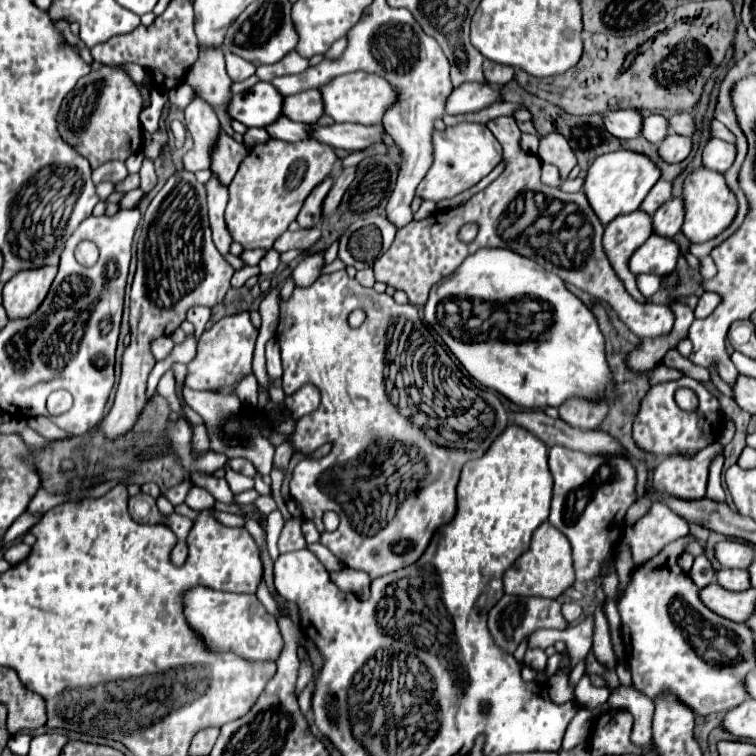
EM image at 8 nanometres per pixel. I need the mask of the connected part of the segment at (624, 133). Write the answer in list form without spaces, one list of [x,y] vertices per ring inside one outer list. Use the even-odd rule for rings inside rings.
[[[616,110],[604,116],[606,130],[616,138],[636,138],[642,130],[642,114],[638,110]]]

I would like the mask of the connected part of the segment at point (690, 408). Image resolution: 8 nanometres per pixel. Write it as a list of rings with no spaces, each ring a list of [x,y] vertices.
[[[680,388],[680,390],[676,392],[676,404],[678,404],[682,410],[686,410],[686,412],[696,412],[698,398],[696,398],[696,394],[694,394],[692,390]]]

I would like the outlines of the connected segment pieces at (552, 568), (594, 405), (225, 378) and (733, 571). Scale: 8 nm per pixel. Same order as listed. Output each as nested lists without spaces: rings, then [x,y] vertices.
[[[544,522],[536,530],[530,548],[504,572],[504,592],[516,596],[558,598],[572,584],[574,584],[574,568],[572,568],[570,542],[550,522]]]
[[[578,398],[568,400],[558,410],[560,410],[560,420],[582,430],[596,430],[608,414],[606,402],[588,402]]]
[[[248,312],[224,316],[212,328],[204,330],[198,340],[196,358],[188,364],[188,374],[184,380],[186,388],[192,390],[224,390],[234,386],[240,378],[252,374],[252,358],[256,344],[258,328],[252,326]]]
[[[722,568],[718,570],[718,576],[716,576],[718,584],[726,590],[732,590],[732,592],[742,592],[742,590],[748,590],[750,588],[750,582],[748,582],[748,570],[738,570],[738,568]]]

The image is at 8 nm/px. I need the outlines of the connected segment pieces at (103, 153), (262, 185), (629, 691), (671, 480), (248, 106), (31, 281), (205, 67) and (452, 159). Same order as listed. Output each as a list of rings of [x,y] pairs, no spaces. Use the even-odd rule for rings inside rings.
[[[104,66],[80,78],[76,88],[64,98],[58,114],[58,130],[64,142],[72,144],[84,156],[92,170],[110,160],[126,160],[136,150],[142,150],[142,128],[138,114],[142,110],[142,96],[130,76],[118,68]],[[100,90],[100,98],[98,98]]]
[[[270,140],[254,146],[228,186],[230,200],[224,218],[232,240],[242,244],[244,250],[270,250],[276,238],[282,236],[288,224],[298,216],[310,190],[330,174],[334,162],[336,154],[332,146],[316,140],[302,140],[294,144]]]
[[[618,684],[616,688],[612,688],[608,704],[612,708],[624,708],[634,716],[634,730],[632,730],[634,744],[646,746],[652,740],[654,704],[648,696],[640,694],[640,690],[636,690],[634,684],[630,684],[630,686]]]
[[[710,444],[704,450],[698,450],[692,458],[684,454],[670,454],[652,472],[656,488],[684,500],[704,498],[708,466],[718,450],[718,444]]]
[[[258,82],[250,92],[232,98],[228,114],[248,128],[264,128],[282,116],[282,106],[284,96],[270,82]]]
[[[42,266],[40,270],[20,270],[20,274],[12,276],[2,294],[8,318],[32,314],[48,294],[56,272],[56,266]]]
[[[202,48],[200,56],[198,56],[196,64],[190,68],[186,80],[212,106],[228,106],[228,102],[232,98],[232,80],[226,74],[222,50]]]
[[[458,124],[454,128],[446,128],[444,132],[434,130],[432,142],[434,162],[416,190],[422,200],[440,202],[458,196],[488,176],[492,168],[502,160],[502,146],[484,124]]]

